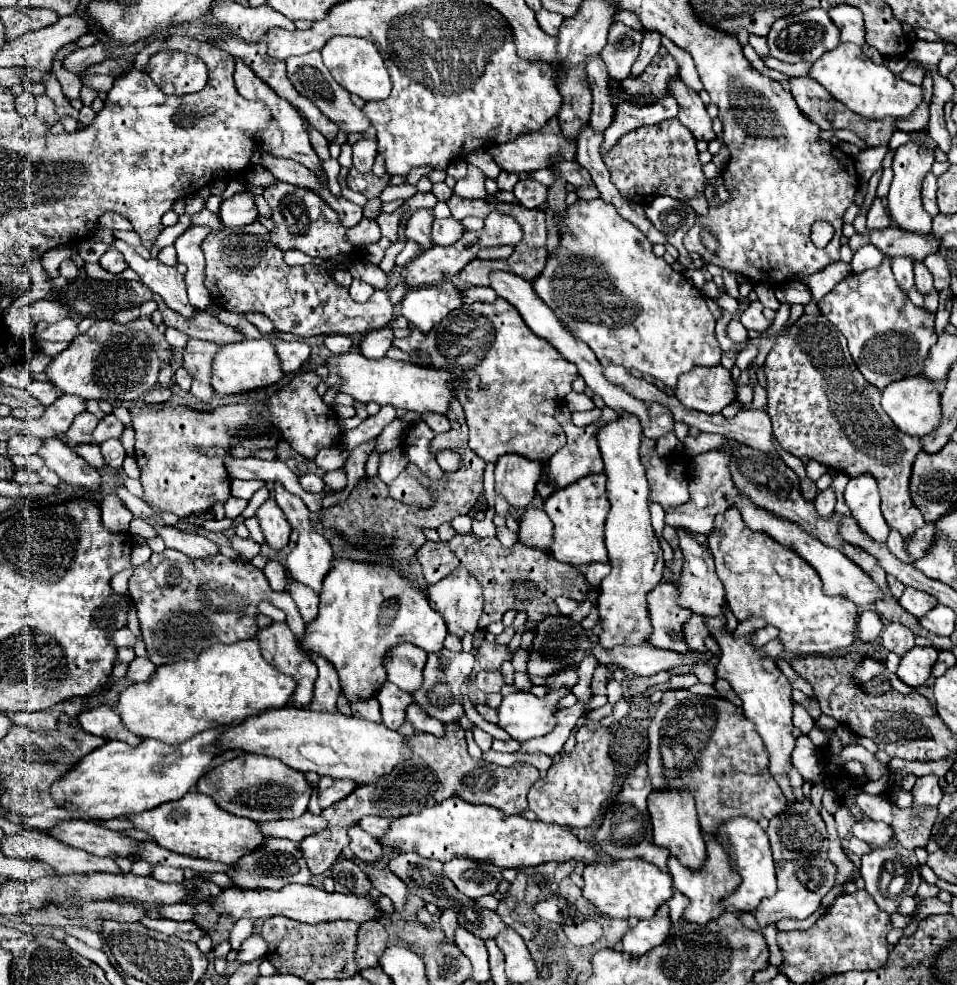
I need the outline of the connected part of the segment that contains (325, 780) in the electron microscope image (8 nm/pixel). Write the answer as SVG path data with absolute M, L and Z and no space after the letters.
M322 777L318 783L320 789L320 805L322 809L330 807L332 803L344 799L346 795L350 795L354 789L358 787L358 783L350 783L346 779L332 779L332 777Z

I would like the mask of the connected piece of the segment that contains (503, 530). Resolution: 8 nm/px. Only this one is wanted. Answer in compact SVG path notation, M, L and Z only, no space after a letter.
M496 527L496 537L504 547L510 547L518 541L518 535L514 531L510 531L508 527Z

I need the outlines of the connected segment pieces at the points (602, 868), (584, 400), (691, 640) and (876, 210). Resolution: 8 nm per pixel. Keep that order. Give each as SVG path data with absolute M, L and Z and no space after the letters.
M630 859L630 861L612 861L612 863L600 863L600 865L586 865L584 873L584 897L598 907L604 915L618 917L618 919L650 919L656 909L666 903L672 893L672 875L660 871L656 865L650 865L642 859Z
M568 393L566 405L568 405L570 411L590 411L590 409L594 409L592 399L586 397L584 393Z
M692 615L686 623L684 623L684 641L690 649L700 649L700 651L706 651L704 647L704 637L708 637L708 629L704 625L704 619L700 615Z
M874 199L870 211L868 211L868 229L884 229L890 225L890 217L882 205L882 199Z

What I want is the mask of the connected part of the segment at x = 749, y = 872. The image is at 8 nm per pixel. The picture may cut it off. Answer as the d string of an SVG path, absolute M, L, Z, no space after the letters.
M734 817L720 827L716 837L730 853L730 861L732 861L736 873L742 877L742 883L738 885L738 889L730 897L724 899L724 909L726 911L750 911L750 913L754 913L756 907L760 905L760 901L764 897L772 897L776 891L774 861L772 861L768 835L764 833L764 829L756 821L752 821L748 817Z

